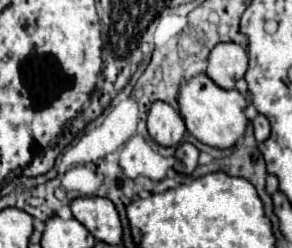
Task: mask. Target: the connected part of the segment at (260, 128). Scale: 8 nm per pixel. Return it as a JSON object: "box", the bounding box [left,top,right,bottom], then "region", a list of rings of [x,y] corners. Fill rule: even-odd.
{"box":[253,114,271,142],"region":[[[257,114],[257,118],[253,120],[253,128],[255,128],[255,138],[257,142],[265,142],[271,136],[271,126],[269,120],[263,114]]]}

